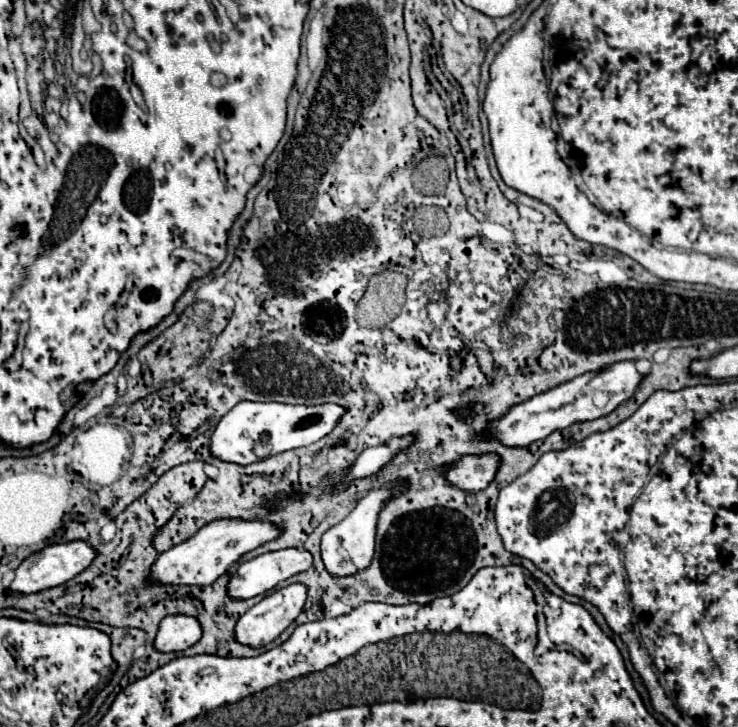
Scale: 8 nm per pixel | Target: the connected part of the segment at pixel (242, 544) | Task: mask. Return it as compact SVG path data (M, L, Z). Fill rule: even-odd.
M216 519L204 525L196 535L188 541L174 545L170 551L158 555L152 565L150 581L154 583L170 583L170 585L210 585L224 573L228 573L242 555L248 551L274 541L280 537L280 527L270 521L240 521L240 519Z

